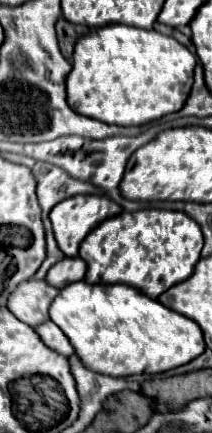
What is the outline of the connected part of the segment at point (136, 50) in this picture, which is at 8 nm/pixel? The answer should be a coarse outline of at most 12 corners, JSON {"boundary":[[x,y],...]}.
{"boundary":[[109,23],[77,39],[75,113],[143,125],[183,107],[195,55]]}

